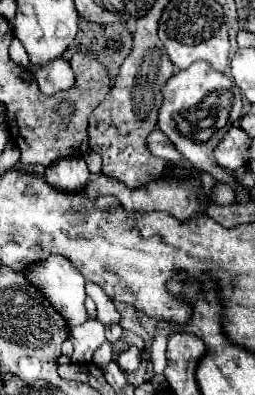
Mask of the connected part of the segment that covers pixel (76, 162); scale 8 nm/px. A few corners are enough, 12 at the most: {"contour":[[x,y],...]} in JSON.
{"contour":[[62,158],[46,168],[46,182],[78,192],[88,182],[84,158]]}

